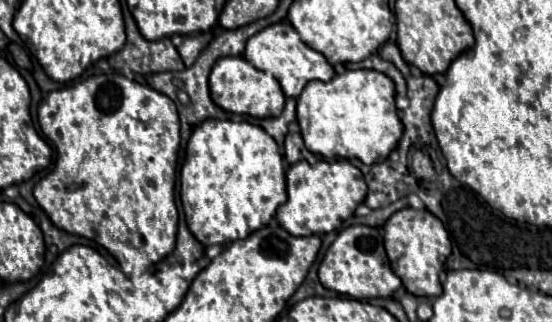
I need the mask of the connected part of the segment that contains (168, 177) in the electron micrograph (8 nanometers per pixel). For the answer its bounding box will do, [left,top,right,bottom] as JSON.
[34,74,180,276]

